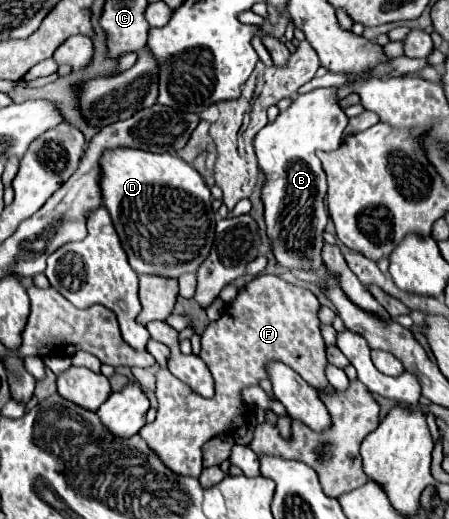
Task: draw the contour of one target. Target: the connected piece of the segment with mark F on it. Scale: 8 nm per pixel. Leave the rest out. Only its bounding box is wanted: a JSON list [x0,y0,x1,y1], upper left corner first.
[141,276,329,478]

